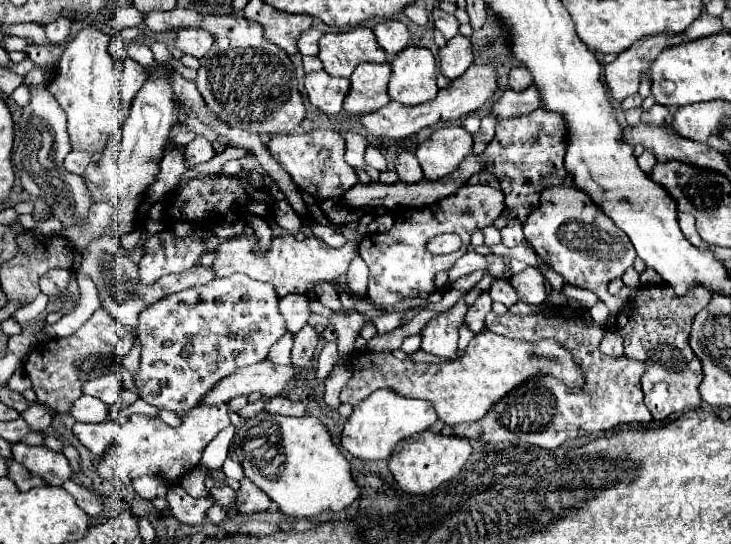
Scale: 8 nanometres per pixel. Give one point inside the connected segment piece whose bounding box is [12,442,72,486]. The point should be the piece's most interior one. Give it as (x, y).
(53, 466)

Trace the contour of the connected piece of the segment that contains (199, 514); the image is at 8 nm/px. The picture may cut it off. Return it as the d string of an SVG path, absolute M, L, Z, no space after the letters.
M172 486L166 494L166 500L168 500L168 508L172 516L184 524L202 524L208 508L214 504L212 498L194 500L180 486Z

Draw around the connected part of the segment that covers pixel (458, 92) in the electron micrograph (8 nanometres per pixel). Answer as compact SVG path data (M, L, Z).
M472 64L468 72L464 72L460 78L450 82L448 88L442 88L434 100L424 102L420 106L404 106L404 104L398 104L398 102L390 102L388 106L384 106L378 112L362 114L360 122L374 136L408 138L408 136L416 134L418 130L422 130L426 126L432 126L432 124L438 124L438 122L448 122L448 120L458 120L458 118L482 108L484 102L488 98L492 98L492 94L496 90L498 90L498 76L496 76L494 64L482 64L482 66Z

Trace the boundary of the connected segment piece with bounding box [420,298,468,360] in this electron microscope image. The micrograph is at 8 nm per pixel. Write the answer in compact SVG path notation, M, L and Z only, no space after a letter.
M462 298L450 310L446 310L438 318L430 320L422 328L420 350L426 354L434 354L438 358L456 360L458 358L458 328L464 320L466 310L468 308Z

